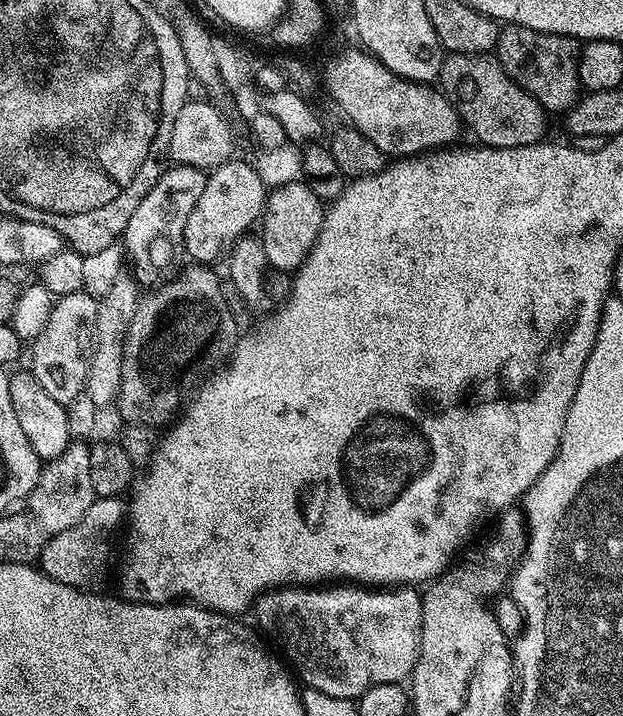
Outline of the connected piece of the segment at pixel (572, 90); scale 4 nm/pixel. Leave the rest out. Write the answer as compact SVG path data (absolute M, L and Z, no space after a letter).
M510 24L501 27L494 55L510 79L522 86L522 90L531 94L543 108L549 113L564 114L582 95L578 74L580 50L581 45L572 36L530 30L525 24Z

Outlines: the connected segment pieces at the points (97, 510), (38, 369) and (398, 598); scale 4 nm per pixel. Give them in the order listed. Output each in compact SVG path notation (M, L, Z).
M101 496L93 500L90 510L82 514L82 522L70 526L70 530L62 530L62 534L54 534L54 538L46 542L38 561L40 571L54 578L54 582L62 582L80 592L99 589L99 584L108 576L108 559L112 556L112 535L119 528L121 531L125 520L126 504L121 497Z
M88 290L59 297L52 305L52 313L36 339L31 341L32 365L30 371L38 378L38 386L54 398L54 402L65 406L74 402L85 391L89 356L92 353L95 334L97 297Z
M336 582L331 586L289 586L271 589L256 599L255 627L280 647L279 655L290 668L292 663L291 671L301 681L304 679L307 687L334 698L356 700L370 686L400 684L411 677L419 658L422 606L421 593L412 586L396 586L391 590L357 586L352 582Z

